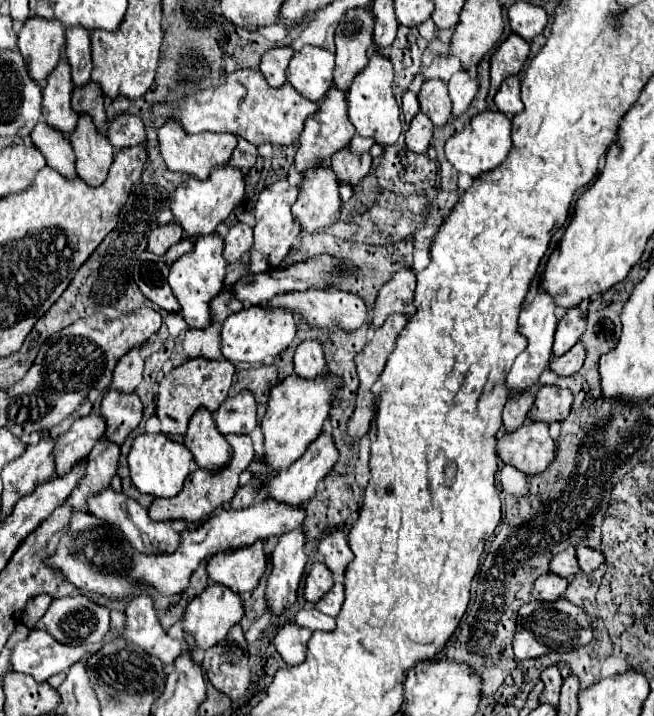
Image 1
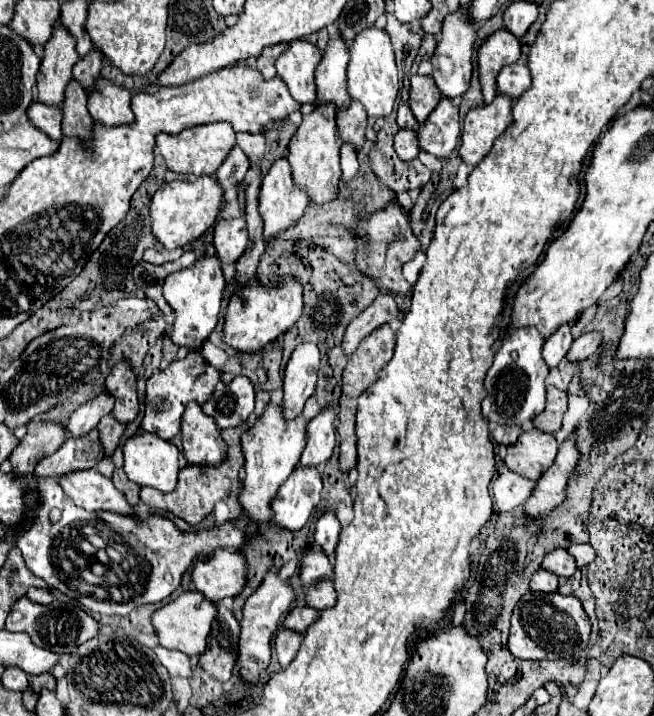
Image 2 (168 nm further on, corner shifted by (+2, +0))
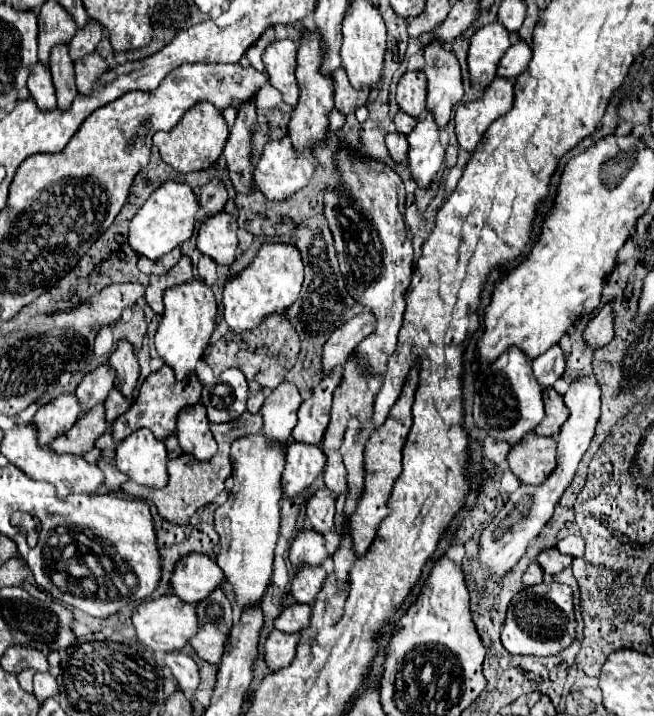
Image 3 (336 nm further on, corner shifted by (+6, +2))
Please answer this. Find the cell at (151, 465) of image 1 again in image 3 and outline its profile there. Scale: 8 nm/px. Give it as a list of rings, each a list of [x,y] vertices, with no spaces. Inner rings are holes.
[[[141,428],[117,444],[117,468],[133,482],[163,488],[169,482],[167,448],[147,428]]]

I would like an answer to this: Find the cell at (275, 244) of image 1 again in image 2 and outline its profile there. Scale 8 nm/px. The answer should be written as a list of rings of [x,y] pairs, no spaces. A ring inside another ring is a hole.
[[[287,158],[275,160],[271,170],[265,174],[265,178],[261,182],[261,192],[259,192],[259,212],[265,222],[265,240],[275,238],[279,232],[283,232],[291,224],[295,224],[303,216],[307,204],[309,204],[309,198],[305,196],[305,188],[297,188],[291,180],[291,166],[289,166]]]

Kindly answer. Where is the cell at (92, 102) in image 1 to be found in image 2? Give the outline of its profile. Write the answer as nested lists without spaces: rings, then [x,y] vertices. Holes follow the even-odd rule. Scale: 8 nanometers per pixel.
[[[91,48],[89,56],[79,58],[79,62],[73,66],[73,78],[81,82],[81,86],[89,92],[89,88],[95,84],[95,76],[99,76],[103,64],[103,54],[97,48]]]

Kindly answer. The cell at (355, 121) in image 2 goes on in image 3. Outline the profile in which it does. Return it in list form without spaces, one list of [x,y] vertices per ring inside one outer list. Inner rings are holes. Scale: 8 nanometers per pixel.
[[[337,70],[337,74],[333,76],[333,82],[335,82],[335,108],[341,112],[341,114],[351,114],[355,112],[357,108],[365,106],[367,102],[367,96],[369,96],[369,90],[353,90],[353,86],[349,86],[349,80],[347,80],[347,74],[345,70]]]

